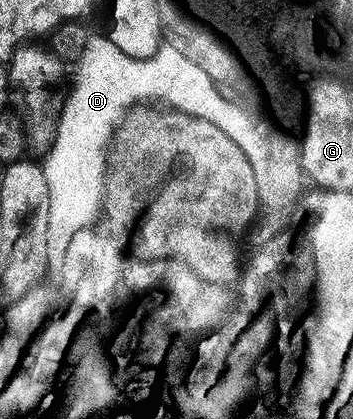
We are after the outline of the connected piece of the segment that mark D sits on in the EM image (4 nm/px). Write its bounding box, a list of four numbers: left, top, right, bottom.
[42,36,239,250]

